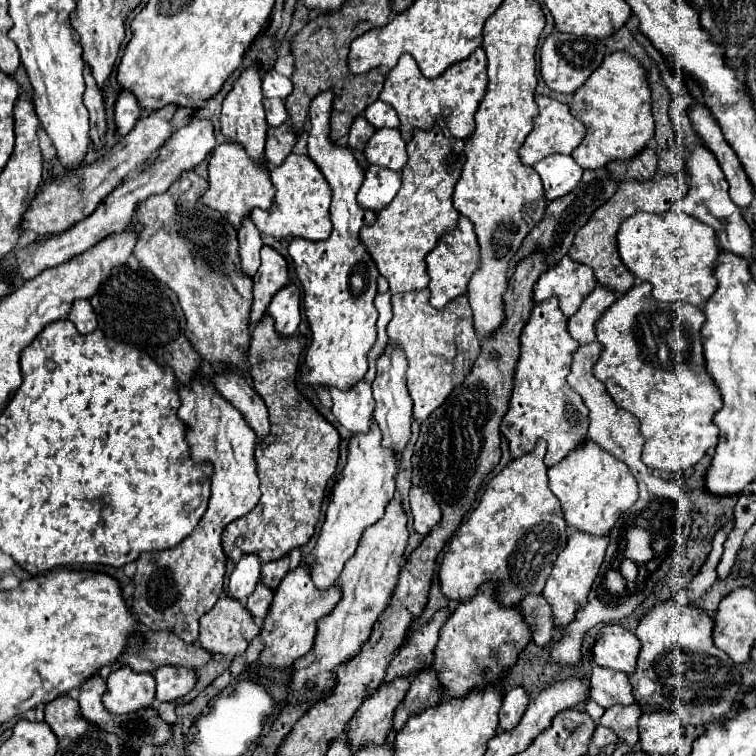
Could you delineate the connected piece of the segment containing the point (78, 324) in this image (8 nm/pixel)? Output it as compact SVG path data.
M77 300L67 318L75 324L75 328L81 334L89 334L97 328L97 318L95 318L95 312L93 312L89 300Z

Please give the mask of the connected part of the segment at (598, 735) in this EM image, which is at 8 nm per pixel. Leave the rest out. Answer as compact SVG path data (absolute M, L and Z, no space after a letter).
M597 726L597 728L595 728L593 744L595 744L597 748L603 748L603 746L607 746L607 744L615 744L617 740L619 740L619 738L615 738L615 732L607 730L605 726Z

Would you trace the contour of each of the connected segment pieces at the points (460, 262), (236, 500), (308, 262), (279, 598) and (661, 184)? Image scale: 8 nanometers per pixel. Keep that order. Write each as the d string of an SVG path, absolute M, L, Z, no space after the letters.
M459 216L457 226L453 230L447 230L437 246L427 254L427 270L431 276L429 282L429 290L431 290L431 306L433 308L443 308L447 302L451 302L453 298L461 296L467 292L467 282L471 278L471 274L479 268L479 246L475 242L475 228L473 222L465 216Z
M199 372L197 380L193 380L189 386L179 386L179 390L181 390L179 392L181 408L179 408L177 416L187 426L187 444L189 444L191 458L197 464L203 464L203 462L213 464L211 498L209 498L209 506L207 506L203 518L199 520L197 528L183 542L179 542L179 546L175 546L171 550L161 550L161 552L147 552L147 554L139 556L137 572L133 576L135 592L133 592L131 610L137 618L137 622L147 626L149 630L167 630L167 632L173 632L175 636L179 636L185 644L195 644L197 634L199 634L199 626L197 626L199 618L205 612L209 612L223 594L223 576L225 576L227 556L221 550L221 534L229 522L233 522L253 510L253 506L261 498L261 492L259 492L259 476L255 474L255 458L253 458L257 436L247 426L247 422L243 422L243 416L239 414L239 410L235 410L227 400L219 398L219 392L211 386L211 380L207 384L203 380L201 372Z
M331 92L319 94L311 102L309 114L309 158L317 162L319 170L333 190L333 232L323 242L293 238L289 244L289 256L293 258L297 278L303 286L303 308L311 328L311 346L301 368L301 382L313 388L335 386L339 390L349 390L365 376L367 352L377 340L377 310L373 306L373 298L377 294L379 272L375 270L375 264L371 262L365 246L359 242L359 230L363 226L365 210L357 204L355 196L363 182L363 170L349 148L337 146L327 138Z
M299 566L297 570L291 570L275 590L275 598L265 616L261 628L263 650L259 654L259 664L273 670L283 670L291 666L297 658L305 656L313 648L313 640L317 634L317 620L327 616L335 608L339 598L341 598L339 586L333 586L333 590L327 592L315 590L307 566Z
M655 176L647 182L621 182L617 186L617 192L593 212L593 216L587 220L583 228L577 230L573 246L569 250L569 258L589 266L601 286L613 290L615 294L625 294L633 286L635 276L625 268L617 252L615 238L617 238L619 224L635 212L665 212L675 202L679 202L685 194L687 194L687 184L685 178L679 176Z

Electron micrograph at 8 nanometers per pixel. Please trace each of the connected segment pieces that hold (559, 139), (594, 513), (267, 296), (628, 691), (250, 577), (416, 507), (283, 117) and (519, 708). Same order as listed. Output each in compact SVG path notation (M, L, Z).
M535 96L535 102L537 102L537 108L539 108L539 114L533 118L533 130L529 132L523 146L519 148L519 158L527 166L533 166L535 162L547 158L553 152L571 154L585 136L585 126L577 118L571 116L567 104L557 102L553 98L547 98L547 96Z
M591 440L549 470L549 488L561 502L567 526L593 536L607 536L619 516L629 510L637 498L637 482L631 470L627 470L627 464L611 458L611 454L599 450Z
M263 246L259 274L255 274L253 280L253 306L251 306L249 326L257 324L263 318L263 314L267 312L267 304L271 302L275 292L279 292L287 284L289 284L289 272L285 258L273 248Z
M597 666L591 674L591 698L603 708L615 704L623 704L623 706L635 704L629 676L601 666Z
M245 554L233 574L229 576L229 592L231 592L231 598L239 600L241 604L247 602L249 594L255 590L257 582L259 582L259 574L261 574L261 562L259 558L255 558L255 554Z
M411 488L409 492L409 502L411 502L411 516L413 516L413 528L419 534L427 534L435 522L439 522L439 504L433 500L429 492L423 488Z
M265 98L263 100L263 108L265 108L265 120L267 120L269 126L279 126L279 124L287 122L287 112L285 112L283 100Z
M511 688L505 698L503 706L499 710L499 730L511 730L515 724L519 724L525 708L529 704L529 694L523 688Z

